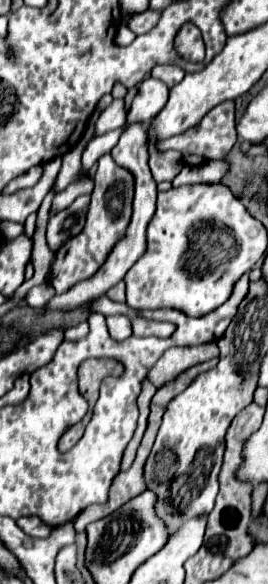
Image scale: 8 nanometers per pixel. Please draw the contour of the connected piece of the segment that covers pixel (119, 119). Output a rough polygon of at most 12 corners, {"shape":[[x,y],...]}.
{"shape":[[123,100],[113,104],[93,126],[95,136],[125,124]]}

